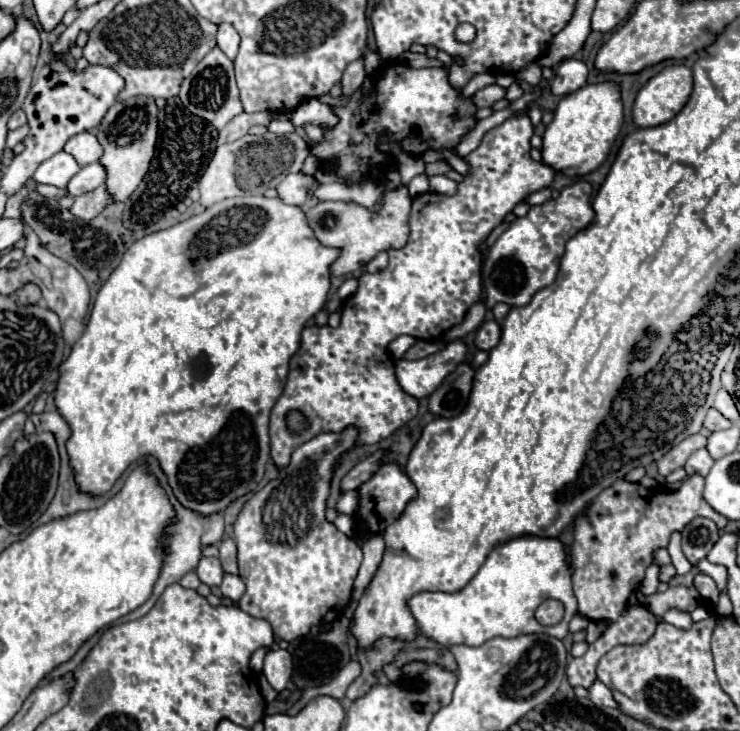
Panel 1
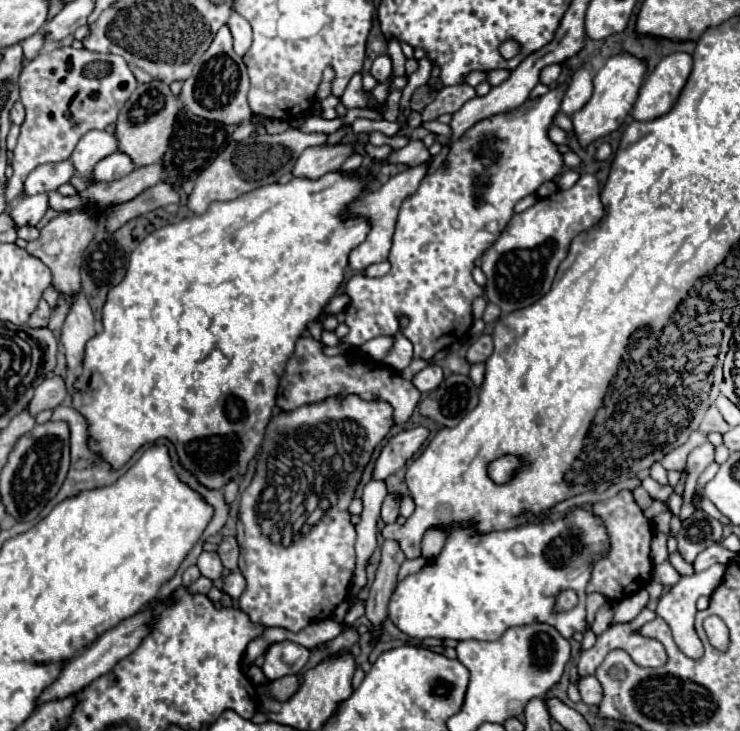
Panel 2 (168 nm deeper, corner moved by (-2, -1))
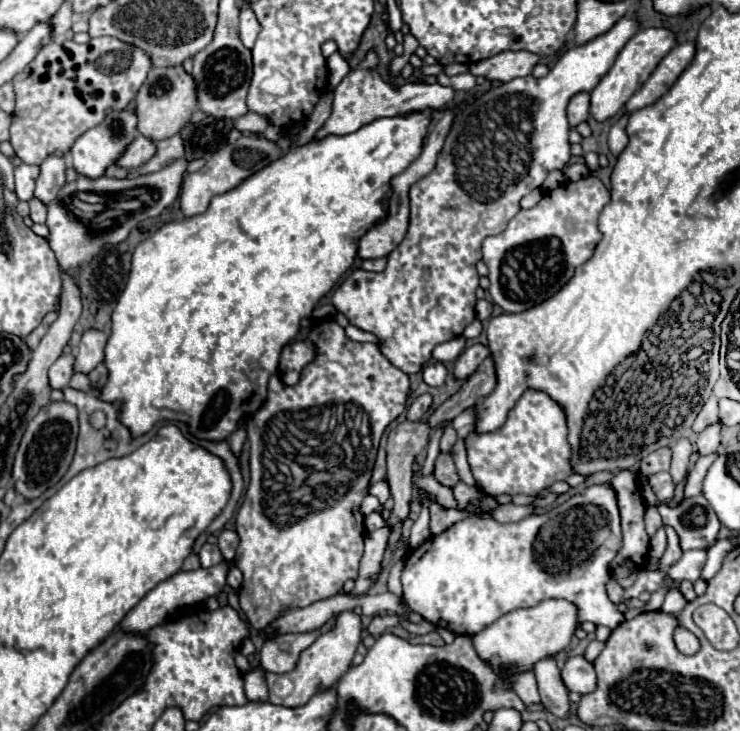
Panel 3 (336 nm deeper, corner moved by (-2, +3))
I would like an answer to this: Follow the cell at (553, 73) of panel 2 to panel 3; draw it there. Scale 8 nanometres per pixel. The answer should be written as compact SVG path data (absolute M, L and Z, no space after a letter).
M504 51L484 61L472 63L470 73L476 77L484 77L488 81L506 83L516 77L528 77L538 61L540 57L530 51Z

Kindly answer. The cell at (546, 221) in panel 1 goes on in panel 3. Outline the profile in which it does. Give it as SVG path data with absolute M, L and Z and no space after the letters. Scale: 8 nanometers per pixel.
M588 175L574 183L564 183L544 193L532 209L520 209L508 227L482 243L482 261L488 267L490 297L506 313L526 311L550 295L574 275L574 269L586 263L602 233L598 231L598 215L610 203L610 193L602 181Z

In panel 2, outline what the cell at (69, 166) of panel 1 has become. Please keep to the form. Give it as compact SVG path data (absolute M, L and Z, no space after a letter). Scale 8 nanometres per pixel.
M70 161L48 163L34 169L24 181L24 195L36 195L42 191L56 191L60 185L68 183L74 175L74 165Z

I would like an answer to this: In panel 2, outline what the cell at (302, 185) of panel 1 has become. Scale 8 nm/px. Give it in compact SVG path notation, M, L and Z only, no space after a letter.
M334 143L334 145L316 145L308 147L294 165L296 177L308 177L318 179L328 171L336 171L342 167L342 163L354 153L352 143Z

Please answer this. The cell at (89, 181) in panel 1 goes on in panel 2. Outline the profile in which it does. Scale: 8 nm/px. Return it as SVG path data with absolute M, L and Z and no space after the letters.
M116 151L96 165L94 175L90 179L98 181L98 183L100 181L114 181L114 179L120 179L122 175L128 175L130 171L134 171L132 159L128 155L122 155L122 151Z

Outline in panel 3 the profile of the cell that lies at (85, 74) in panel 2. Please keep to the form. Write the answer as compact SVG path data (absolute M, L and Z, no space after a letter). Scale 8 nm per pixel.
M110 37L90 39L84 45L52 41L42 47L34 61L12 79L16 111L12 113L10 143L16 157L28 165L40 165L48 155L64 157L84 131L104 121L106 111L122 111L130 105L150 67L150 59L138 47Z

